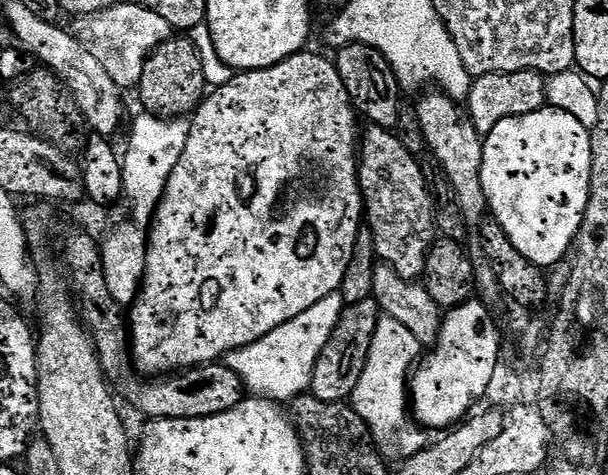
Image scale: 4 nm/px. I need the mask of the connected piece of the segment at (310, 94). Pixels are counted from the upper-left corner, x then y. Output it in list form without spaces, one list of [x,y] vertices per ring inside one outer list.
[[[312,50],[296,52],[291,58],[287,58],[270,68],[260,68],[254,72],[237,72],[233,79],[226,82],[222,88],[213,88],[206,95],[196,112],[192,113],[189,137],[187,138],[187,146],[183,150],[183,158],[179,158],[175,170],[171,170],[171,178],[167,182],[165,193],[157,207],[157,213],[153,216],[153,223],[148,229],[149,249],[147,250],[145,277],[141,283],[137,299],[133,301],[127,312],[127,332],[131,337],[131,359],[136,371],[142,377],[165,378],[170,374],[183,372],[186,368],[198,368],[201,364],[220,361],[222,358],[228,357],[230,352],[239,350],[243,346],[251,346],[251,342],[259,342],[259,338],[271,334],[271,330],[283,326],[283,322],[291,322],[291,318],[299,318],[299,314],[303,314],[303,310],[311,310],[311,306],[315,306],[315,302],[323,302],[323,298],[327,298],[331,293],[340,289],[343,274],[347,274],[347,266],[351,262],[357,238],[363,232],[363,201],[361,199],[361,177],[359,175],[359,128],[357,132],[357,120],[359,121],[359,113],[349,100],[347,86],[343,86],[343,78],[339,78],[336,63],[330,57],[328,60],[325,56],[316,56]]]

